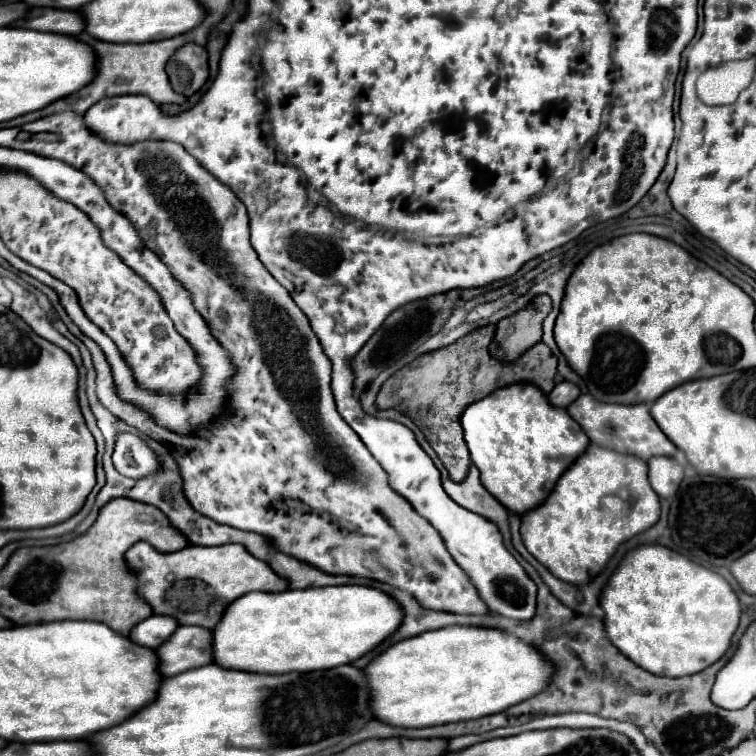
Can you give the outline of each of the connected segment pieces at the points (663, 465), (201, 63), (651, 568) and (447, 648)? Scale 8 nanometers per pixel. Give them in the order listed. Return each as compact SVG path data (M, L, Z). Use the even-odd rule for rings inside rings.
M656 456L648 460L648 480L660 498L672 498L682 482L682 476L684 468L674 458Z
M184 44L168 60L166 72L178 94L194 94L208 80L208 54L204 46Z
M660 544L638 546L626 554L618 570L608 580L600 606L604 610L604 626L612 644L640 668L672 678L698 674L718 662L730 648L742 616L736 592L720 574Z
M452 626L424 632L382 650L366 668L376 720L396 728L426 728L504 712L540 692L552 668L524 640L490 628Z

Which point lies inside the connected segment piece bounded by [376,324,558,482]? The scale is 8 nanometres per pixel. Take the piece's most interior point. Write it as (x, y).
(433, 391)

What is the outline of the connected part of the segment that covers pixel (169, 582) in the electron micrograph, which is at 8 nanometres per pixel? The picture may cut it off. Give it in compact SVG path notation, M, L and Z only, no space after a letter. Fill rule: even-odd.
M136 542L126 554L124 554L126 562L130 564L128 570L132 570L138 578L138 588L136 592L142 596L142 600L146 600L146 604L152 608L152 614L158 616L172 616L176 618L176 622L180 626L202 626L202 628L214 628L224 612L224 608L234 602L236 598L260 590L260 592L284 592L288 588L288 582L280 576L276 576L276 572L272 572L272 568L268 568L268 564L264 564L262 560L256 560L250 552L246 552L246 548L242 548L240 544L224 544L224 546L214 546L214 548L202 548L202 546L186 546L178 552L158 552L154 550L150 544L146 542Z

